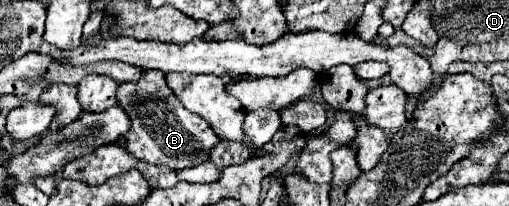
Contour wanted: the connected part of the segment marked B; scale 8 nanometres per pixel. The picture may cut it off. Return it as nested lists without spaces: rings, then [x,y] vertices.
[[[145,69],[141,71],[139,81],[119,83],[117,105],[131,119],[131,129],[123,135],[127,141],[125,149],[129,151],[129,155],[147,163],[159,163],[175,169],[193,167],[203,163],[209,157],[211,149],[219,143],[219,137],[215,135],[215,131],[211,131],[209,123],[199,115],[187,111],[179,103],[179,99],[175,99],[161,71]]]

